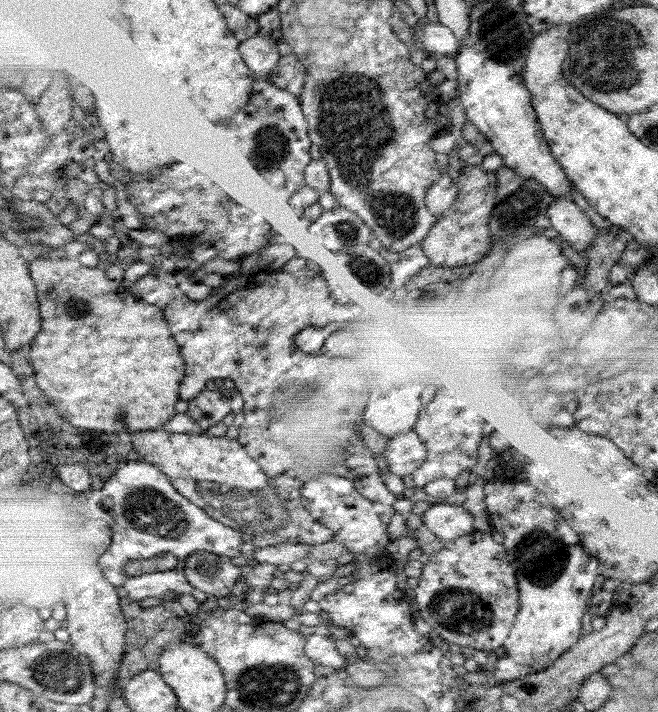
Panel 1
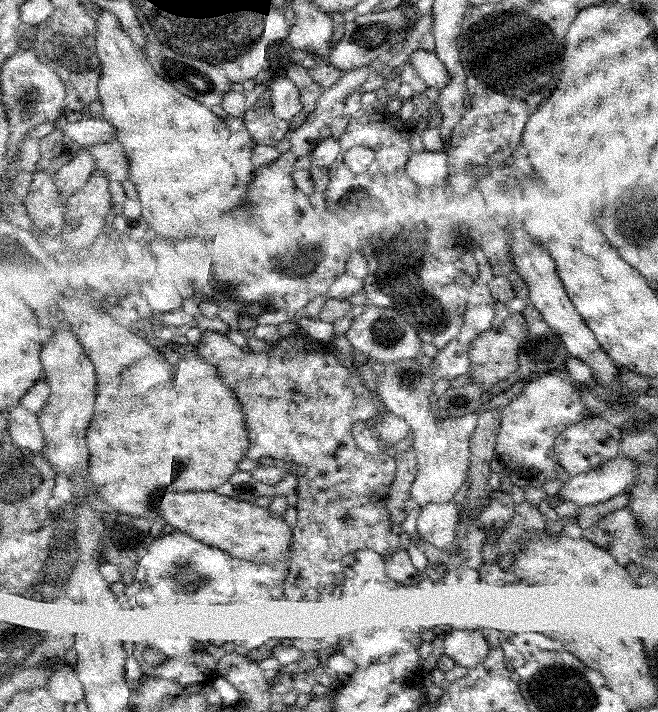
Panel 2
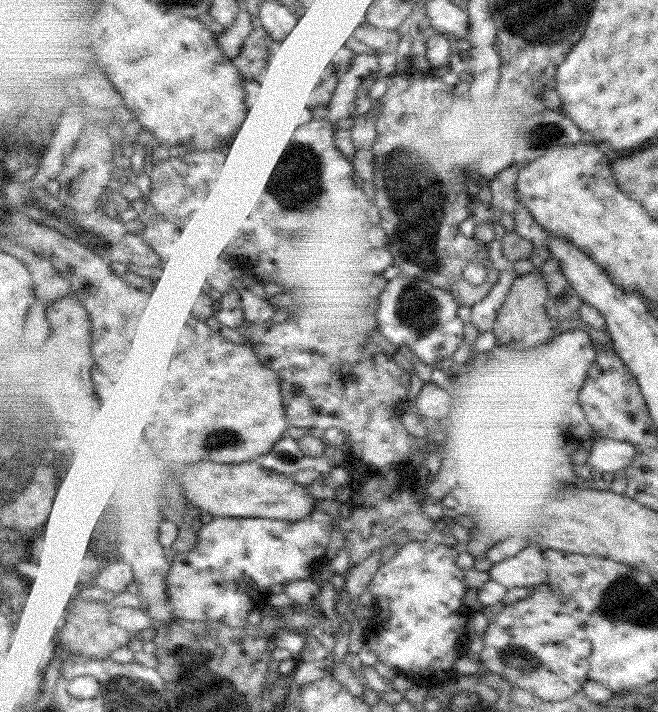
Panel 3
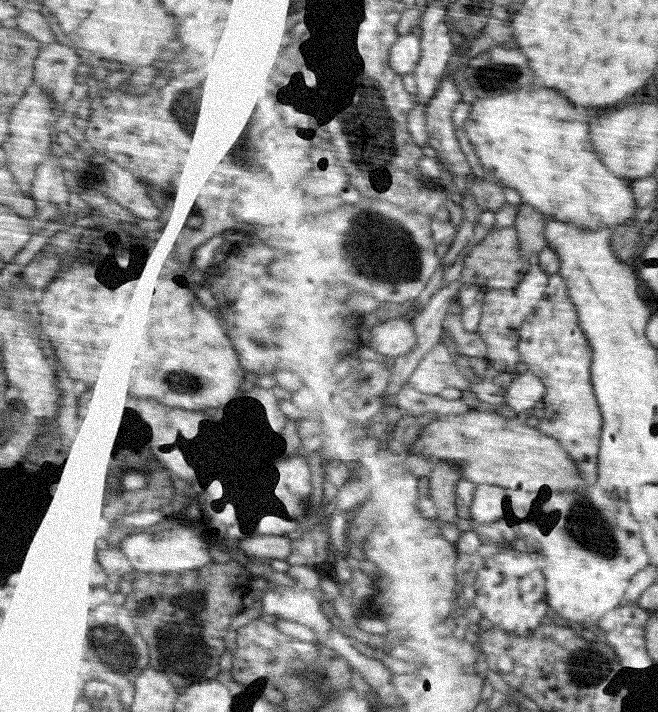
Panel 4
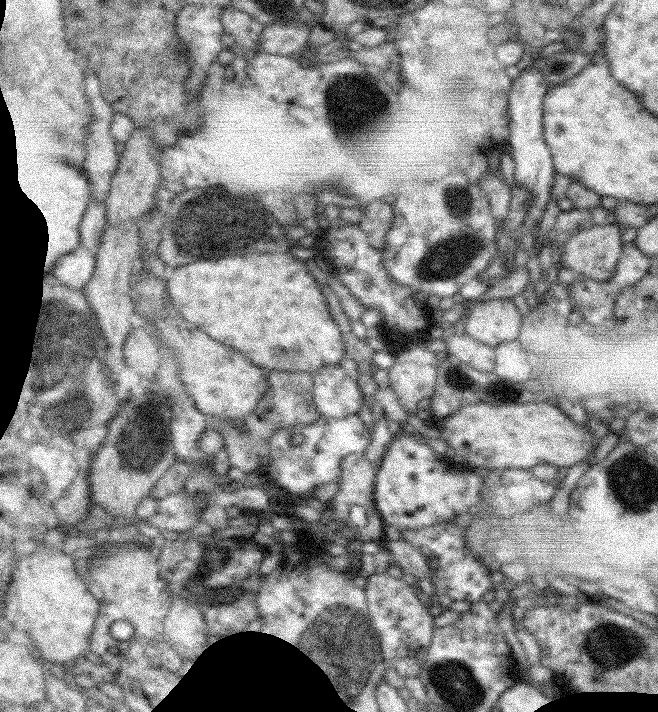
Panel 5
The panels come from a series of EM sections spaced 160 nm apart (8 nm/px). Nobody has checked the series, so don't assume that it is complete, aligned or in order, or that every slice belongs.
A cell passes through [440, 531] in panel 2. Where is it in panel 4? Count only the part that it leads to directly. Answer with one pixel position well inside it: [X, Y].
[412, 403]

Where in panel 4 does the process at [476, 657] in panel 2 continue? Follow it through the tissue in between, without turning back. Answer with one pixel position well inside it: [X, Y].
[490, 505]

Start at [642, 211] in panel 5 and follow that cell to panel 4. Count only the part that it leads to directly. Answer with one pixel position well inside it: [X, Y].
[531, 225]

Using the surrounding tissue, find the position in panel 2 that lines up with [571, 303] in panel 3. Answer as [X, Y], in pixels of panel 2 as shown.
[555, 352]

